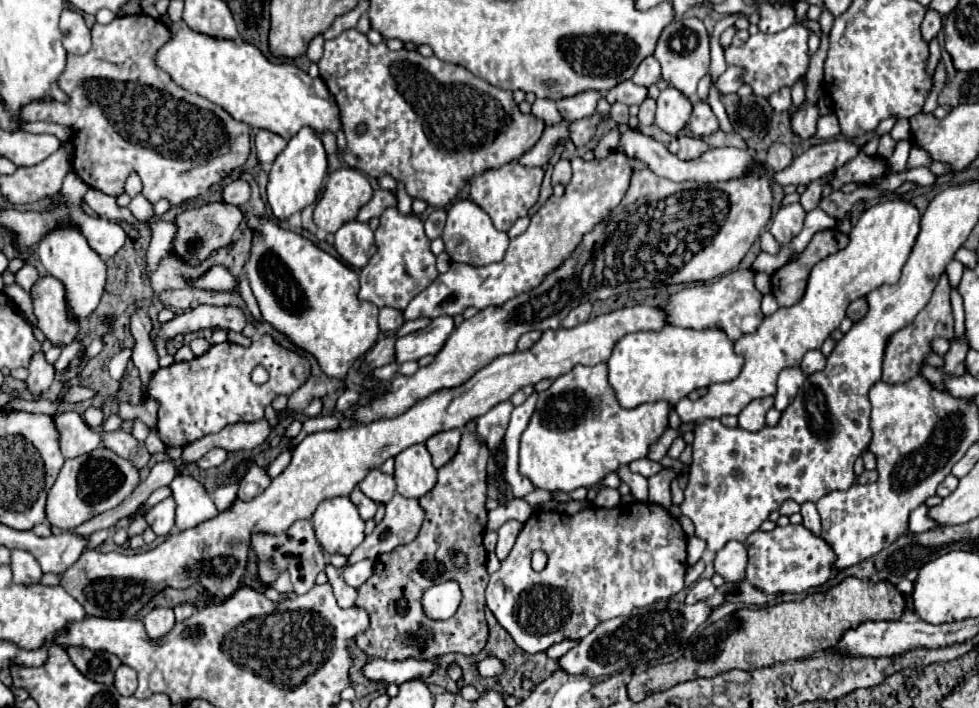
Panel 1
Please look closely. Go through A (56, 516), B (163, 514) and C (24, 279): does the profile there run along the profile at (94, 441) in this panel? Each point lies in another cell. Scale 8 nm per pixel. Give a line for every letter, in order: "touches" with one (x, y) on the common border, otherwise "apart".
A: touches (84, 453)
B: apart
C: apart

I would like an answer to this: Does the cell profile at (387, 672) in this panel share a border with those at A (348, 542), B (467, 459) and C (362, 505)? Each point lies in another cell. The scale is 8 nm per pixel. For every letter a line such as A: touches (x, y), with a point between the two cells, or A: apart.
A: apart
B: touches (403, 659)
C: apart

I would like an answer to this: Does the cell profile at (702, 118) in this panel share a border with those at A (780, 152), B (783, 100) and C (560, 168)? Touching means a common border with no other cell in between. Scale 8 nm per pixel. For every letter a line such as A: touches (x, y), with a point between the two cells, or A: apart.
A: apart
B: apart
C: apart

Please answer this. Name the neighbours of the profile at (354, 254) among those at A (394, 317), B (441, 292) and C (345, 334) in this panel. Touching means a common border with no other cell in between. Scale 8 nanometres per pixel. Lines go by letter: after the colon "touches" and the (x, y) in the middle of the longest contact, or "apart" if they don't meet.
A: apart
B: apart
C: touches (349, 265)

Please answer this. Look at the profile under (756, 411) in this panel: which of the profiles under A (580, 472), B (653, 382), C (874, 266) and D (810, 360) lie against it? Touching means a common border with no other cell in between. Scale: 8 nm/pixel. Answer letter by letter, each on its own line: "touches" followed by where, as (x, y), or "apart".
A: apart
B: apart
C: touches (754, 399)
D: apart

